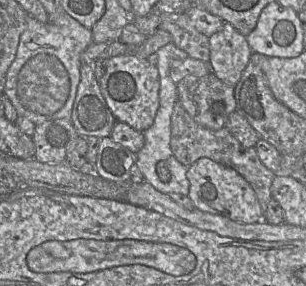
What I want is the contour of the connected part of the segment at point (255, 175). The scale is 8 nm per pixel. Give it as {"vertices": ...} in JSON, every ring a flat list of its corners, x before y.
{"vertices":[[178,101,175,103,171,117,170,145,173,156,186,167,189,167,200,158,210,158,219,164,236,170,254,189,263,210,264,218,265,210,272,199,271,185,276,173,261,162,255,147,246,148,242,146,226,127,211,130,199,125]]}

